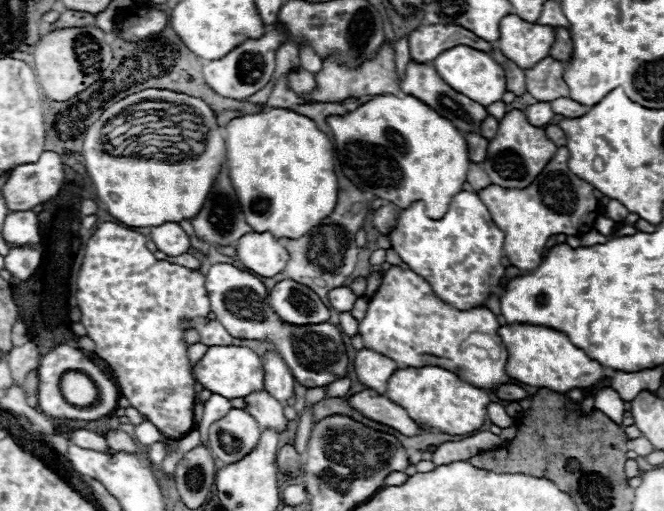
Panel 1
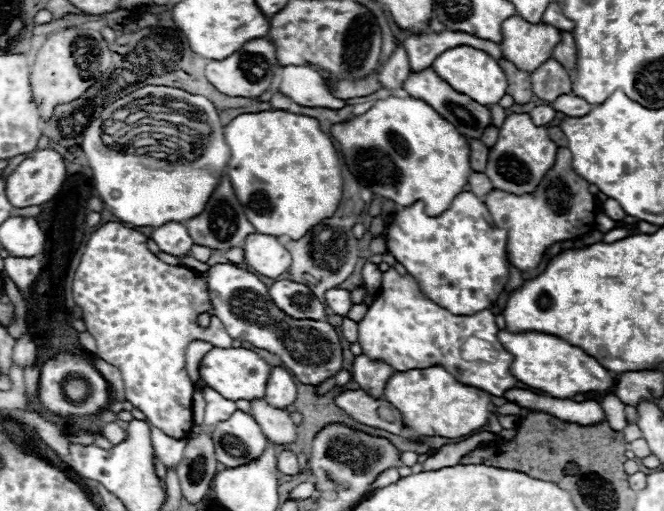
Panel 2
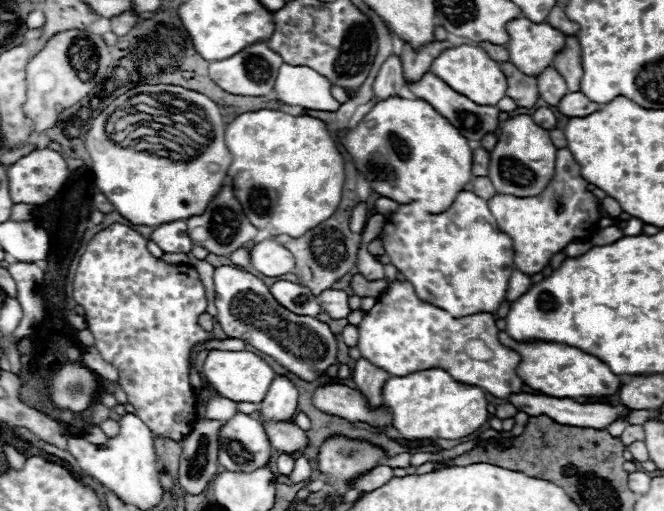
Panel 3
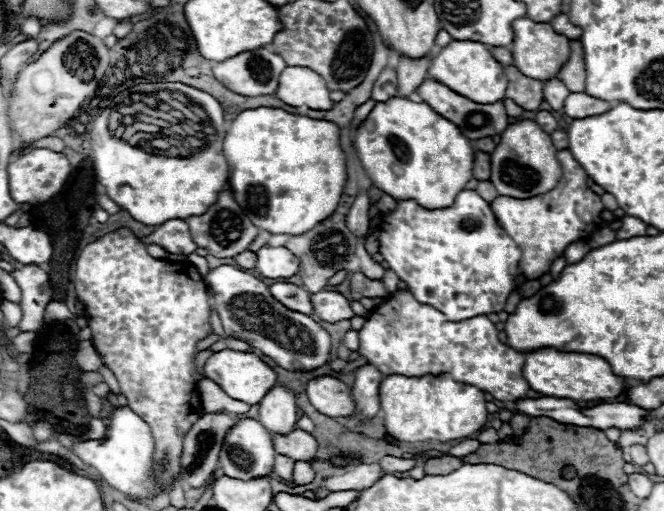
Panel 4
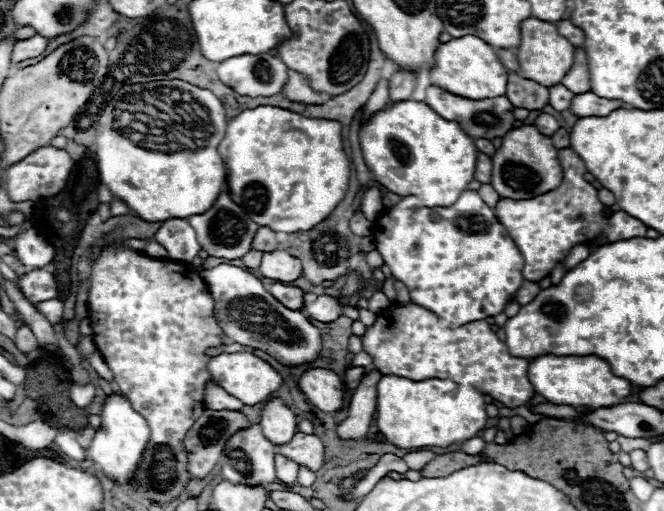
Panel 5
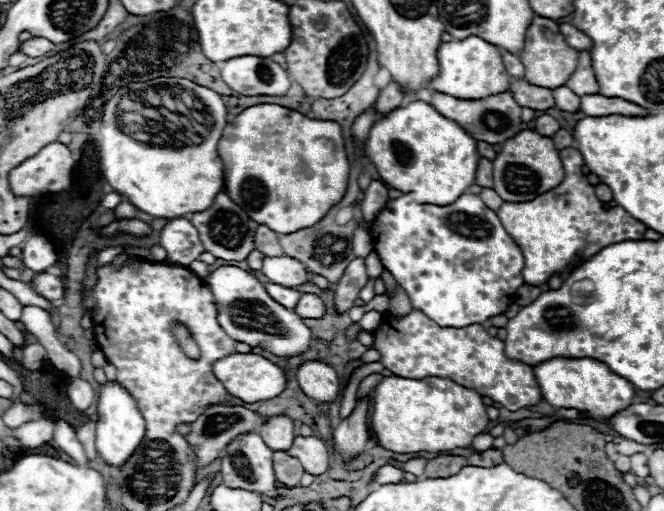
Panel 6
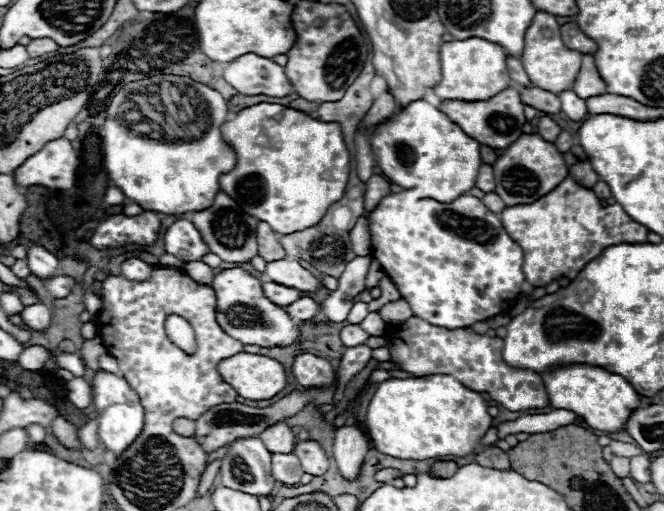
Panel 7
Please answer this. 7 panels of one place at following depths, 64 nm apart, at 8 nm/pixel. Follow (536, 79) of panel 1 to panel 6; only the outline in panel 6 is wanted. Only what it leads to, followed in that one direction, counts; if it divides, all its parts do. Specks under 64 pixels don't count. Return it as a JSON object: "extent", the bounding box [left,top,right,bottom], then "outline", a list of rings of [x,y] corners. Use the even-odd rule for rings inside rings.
{"extent":[552,86,580,112],"outline":[[[560,86],[556,90],[552,90],[552,96],[554,96],[554,104],[558,110],[564,110],[564,112],[578,112],[578,106],[580,106],[580,98],[566,86]]]}

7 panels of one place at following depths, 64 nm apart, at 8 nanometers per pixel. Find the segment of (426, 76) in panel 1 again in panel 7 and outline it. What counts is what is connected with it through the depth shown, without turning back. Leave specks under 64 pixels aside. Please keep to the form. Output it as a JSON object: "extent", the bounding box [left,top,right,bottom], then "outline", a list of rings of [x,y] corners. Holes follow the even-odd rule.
{"extent":[440,88,526,148],"outline":[[[506,88],[502,90],[500,94],[492,96],[490,100],[480,100],[480,102],[462,102],[462,100],[442,100],[440,102],[440,110],[452,120],[456,122],[468,136],[472,136],[474,140],[478,140],[480,144],[486,144],[490,148],[508,148],[524,130],[522,126],[526,124],[526,118],[524,118],[524,104],[520,100],[520,94],[516,88]]]}

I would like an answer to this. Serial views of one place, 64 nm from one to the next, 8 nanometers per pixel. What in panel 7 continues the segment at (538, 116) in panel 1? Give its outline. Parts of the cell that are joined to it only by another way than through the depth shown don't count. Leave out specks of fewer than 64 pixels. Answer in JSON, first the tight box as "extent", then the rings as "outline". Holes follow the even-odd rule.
{"extent":[538,116,560,142],"outline":[[[542,116],[542,118],[538,120],[538,134],[540,134],[544,140],[554,142],[556,136],[560,134],[560,126],[558,126],[550,116]]]}

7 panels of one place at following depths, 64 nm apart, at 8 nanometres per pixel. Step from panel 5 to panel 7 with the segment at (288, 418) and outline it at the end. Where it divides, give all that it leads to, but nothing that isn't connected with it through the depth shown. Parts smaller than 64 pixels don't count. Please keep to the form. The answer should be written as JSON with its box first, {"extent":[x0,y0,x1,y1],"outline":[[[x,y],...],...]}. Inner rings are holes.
{"extent":[260,422,296,454],"outline":[[[276,422],[272,426],[268,426],[262,434],[260,434],[264,446],[276,454],[276,452],[292,452],[294,444],[296,444],[296,436],[292,432],[292,428],[286,422]]]}

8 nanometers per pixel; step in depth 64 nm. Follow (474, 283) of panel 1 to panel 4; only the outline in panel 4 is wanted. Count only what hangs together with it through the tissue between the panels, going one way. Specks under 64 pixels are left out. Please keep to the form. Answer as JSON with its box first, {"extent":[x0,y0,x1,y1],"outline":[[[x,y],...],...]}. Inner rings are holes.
{"extent":[376,190,520,322],"outline":[[[462,190],[456,196],[456,202],[444,210],[424,210],[415,200],[398,201],[398,208],[382,218],[376,236],[380,240],[380,254],[398,278],[406,282],[414,298],[444,312],[452,322],[504,310],[506,298],[514,290],[520,250],[516,242],[500,228],[490,204],[474,190]]]}

